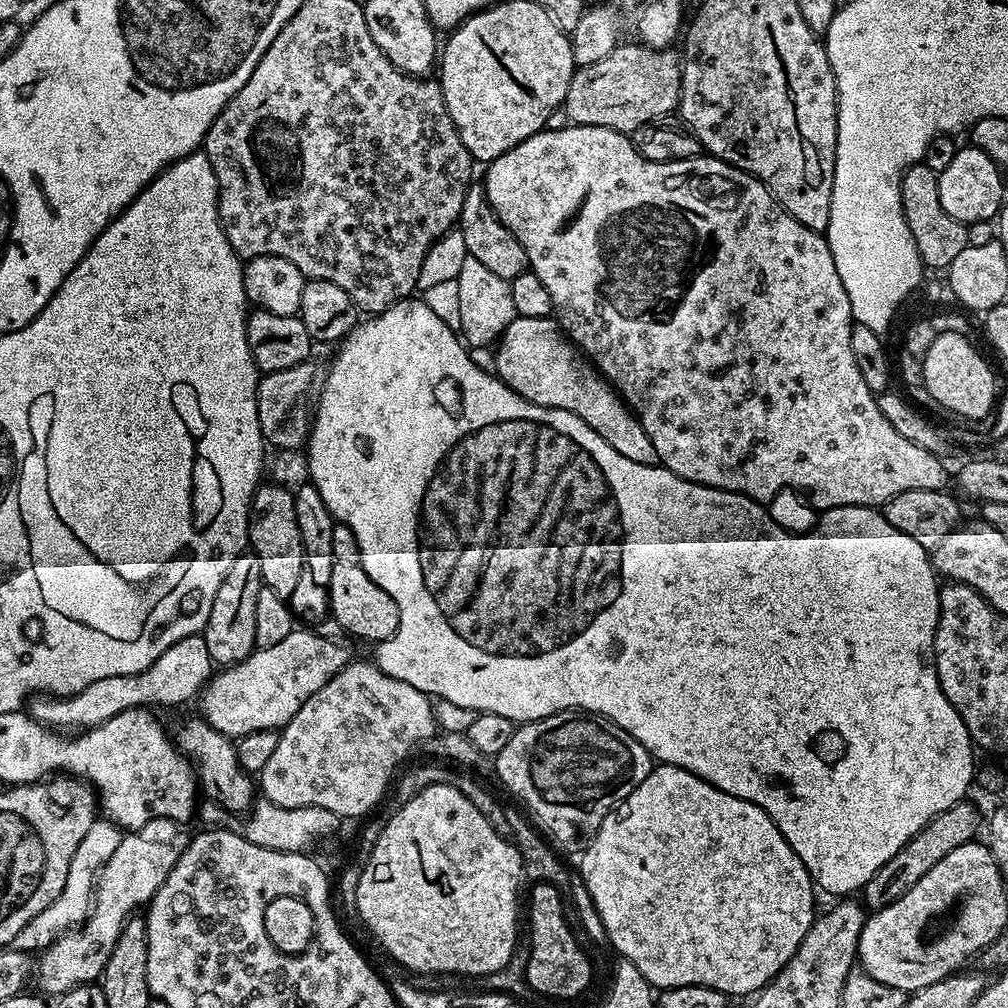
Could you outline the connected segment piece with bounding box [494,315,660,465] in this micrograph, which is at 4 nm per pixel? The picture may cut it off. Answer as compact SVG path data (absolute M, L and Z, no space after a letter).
M515 316L501 334L494 351L495 375L510 390L532 404L566 410L582 418L582 422L586 422L586 426L590 426L598 438L610 442L610 446L614 446L622 458L630 458L630 462L660 464L658 450L654 450L654 442L650 442L646 430L642 430L635 412L589 363L584 353L568 339L555 319Z

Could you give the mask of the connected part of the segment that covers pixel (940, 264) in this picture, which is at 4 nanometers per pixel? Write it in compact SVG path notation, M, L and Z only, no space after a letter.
M923 162L913 164L904 172L900 193L904 203L904 217L910 226L910 234L914 234L920 263L928 270L947 270L950 262L954 262L954 258L958 258L958 254L968 248L968 229L962 222L950 218L946 210L942 210L942 202L938 198L937 172L927 168Z

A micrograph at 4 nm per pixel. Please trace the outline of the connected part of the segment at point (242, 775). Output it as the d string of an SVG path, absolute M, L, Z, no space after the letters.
M202 716L186 719L174 732L177 747L193 762L197 770L198 784L201 791L216 800L220 805L234 812L249 811L254 802L254 782L251 775L238 762L235 743L214 730Z

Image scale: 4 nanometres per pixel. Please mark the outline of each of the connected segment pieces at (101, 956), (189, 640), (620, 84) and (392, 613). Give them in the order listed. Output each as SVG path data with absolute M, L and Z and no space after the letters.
M154 818L154 822L146 822L146 826L122 836L118 848L110 855L110 860L95 879L94 903L86 921L79 927L61 933L51 945L39 953L38 976L40 972L41 993L63 994L72 988L77 988L79 984L91 984L101 979L106 962L110 958L110 950L114 950L114 942L118 942L118 934L125 920L139 909L136 908L139 904L140 907L147 905L154 893L162 886L162 882L166 882L170 870L174 870L180 855L188 848L190 832L184 828L187 827L182 826L179 820Z
M203 635L178 638L170 650L162 650L162 654L158 654L158 658L154 658L154 662L138 674L114 674L110 678L98 678L98 682L90 682L86 690L73 696L37 695L31 701L30 715L48 728L76 734L98 727L102 722L114 718L114 714L122 714L122 710L156 706L152 704L172 708L175 704L188 704L192 699L193 703L203 693L204 685L213 672L210 650L206 650Z
M621 42L606 58L593 64L577 67L572 85L566 90L566 98L562 105L562 112L575 118L582 124L600 124L615 132L631 134L644 124L652 120L665 119L669 114L677 111L680 103L680 70L682 60L675 51L662 48L650 48L646 44Z
M359 564L334 565L328 587L328 599L331 619L339 624L345 633L349 632L360 640L389 640L398 630L400 611L394 598L390 598L390 594L382 590L382 586L372 581Z

